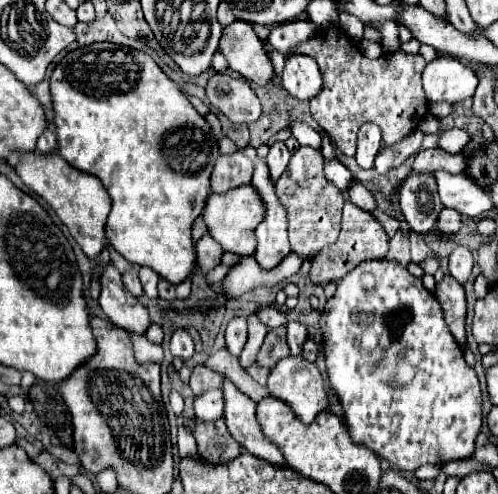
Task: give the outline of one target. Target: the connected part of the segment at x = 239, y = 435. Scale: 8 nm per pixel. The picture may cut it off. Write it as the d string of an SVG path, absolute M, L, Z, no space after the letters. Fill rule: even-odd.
M226 376L222 378L222 394L224 394L224 420L228 426L228 432L234 436L234 440L238 440L238 444L242 444L242 448L262 460L268 460L270 464L276 466L286 466L282 452L262 436L260 426L254 418L254 408L256 404L244 394L240 392L232 380L228 380Z

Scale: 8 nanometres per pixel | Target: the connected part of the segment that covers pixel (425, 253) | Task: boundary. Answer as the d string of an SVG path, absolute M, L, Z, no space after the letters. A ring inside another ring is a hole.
M410 230L409 238L411 244L411 260L414 263L421 264L428 257L440 258L434 249L423 244L421 236L415 231Z

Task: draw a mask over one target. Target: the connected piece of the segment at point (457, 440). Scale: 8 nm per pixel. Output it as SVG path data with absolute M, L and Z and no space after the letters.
M366 260L358 268L354 268L348 276L344 276L342 282L338 282L336 294L326 302L322 310L322 350L324 350L324 360L326 360L326 372L328 372L328 382L330 390L338 396L342 410L344 410L344 424L348 428L348 434L352 442L370 448L374 454L380 458L388 460L392 466L404 472L414 472L416 468L424 464L438 464L444 466L450 460L464 460L474 452L474 440L480 432L482 426L482 390L478 376L474 368L470 368L464 360L462 348L456 344L448 324L444 322L444 312L438 302L438 298L424 288L422 280L412 276L406 266L394 260Z

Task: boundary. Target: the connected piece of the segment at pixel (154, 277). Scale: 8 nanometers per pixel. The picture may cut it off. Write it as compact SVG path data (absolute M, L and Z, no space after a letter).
M146 266L140 268L140 282L142 282L148 298L158 298L158 290L156 290L158 280L160 280L160 276L152 268L146 268Z

